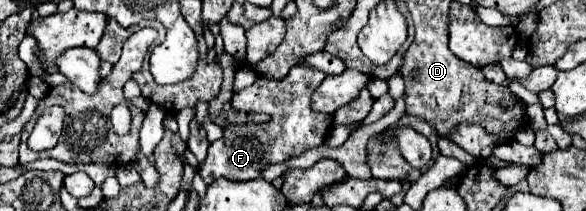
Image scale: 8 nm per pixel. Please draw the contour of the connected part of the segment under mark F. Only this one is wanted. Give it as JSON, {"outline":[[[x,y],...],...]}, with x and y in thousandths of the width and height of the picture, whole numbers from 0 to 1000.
{"outline":[[[514,303],[503,313],[493,341],[493,550],[480,559],[480,569],[462,569],[456,588],[439,588],[435,607],[415,607],[415,597],[394,597],[391,616],[384,616],[381,654],[363,673],[357,692],[357,730],[346,768],[343,796],[343,844],[350,853],[350,872],[370,853],[370,844],[391,844],[391,853],[432,853],[445,834],[445,806],[466,768],[486,768],[500,739],[517,730],[527,701],[538,701],[548,682],[548,635],[555,635],[555,559],[568,559],[568,550],[551,550],[541,540],[538,521],[531,521],[531,445],[538,436],[538,417],[551,389],[558,351]]]}

